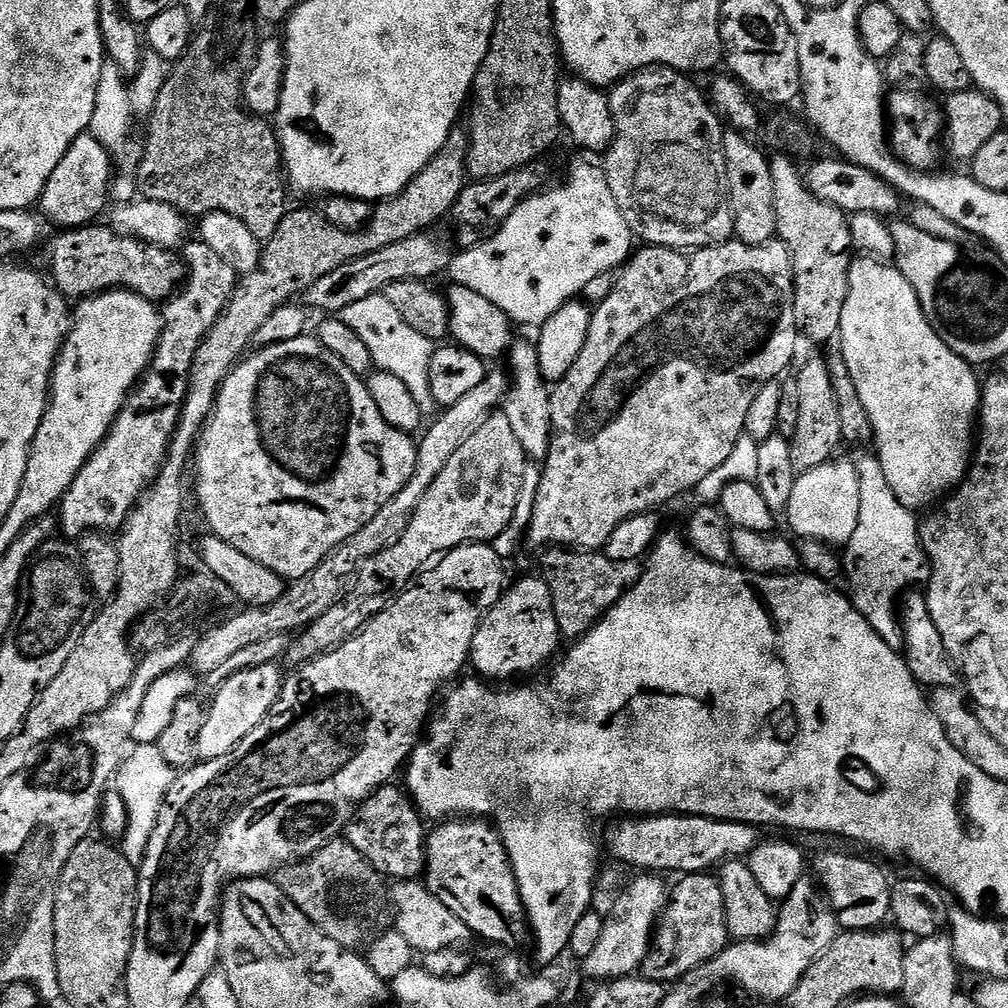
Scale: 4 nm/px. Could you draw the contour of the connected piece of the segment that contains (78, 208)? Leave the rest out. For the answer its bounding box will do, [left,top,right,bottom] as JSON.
[38,134,114,229]

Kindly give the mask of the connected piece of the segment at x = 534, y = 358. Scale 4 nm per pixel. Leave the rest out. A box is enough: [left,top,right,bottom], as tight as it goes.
[502,339,552,462]

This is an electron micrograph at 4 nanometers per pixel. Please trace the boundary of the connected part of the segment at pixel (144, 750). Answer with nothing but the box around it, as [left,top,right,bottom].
[114,744,177,866]

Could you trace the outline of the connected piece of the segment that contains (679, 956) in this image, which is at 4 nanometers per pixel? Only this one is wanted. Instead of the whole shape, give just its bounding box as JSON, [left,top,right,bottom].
[642,872,730,986]

